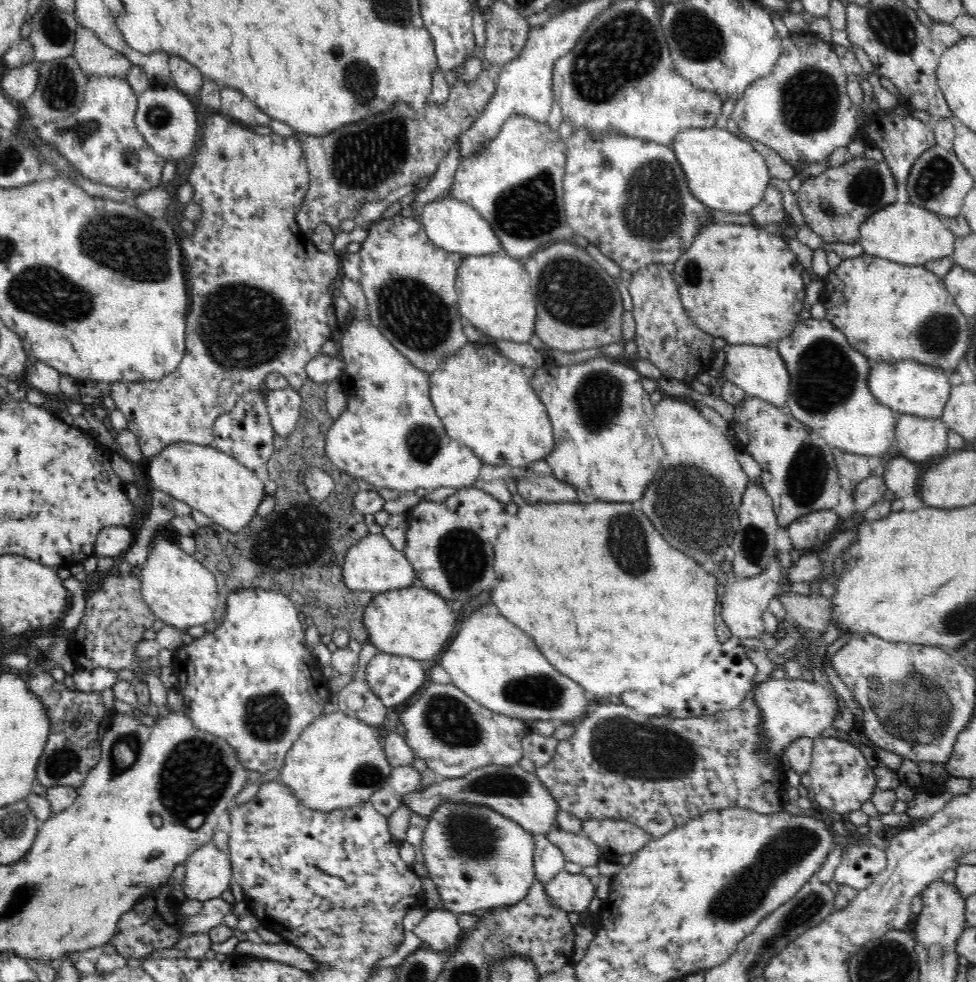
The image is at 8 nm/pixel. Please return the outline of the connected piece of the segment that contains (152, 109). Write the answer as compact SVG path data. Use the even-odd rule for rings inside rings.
M175 86L164 89L150 89L139 95L135 116L136 127L146 140L146 143L165 159L185 158L198 146L198 116L194 104Z

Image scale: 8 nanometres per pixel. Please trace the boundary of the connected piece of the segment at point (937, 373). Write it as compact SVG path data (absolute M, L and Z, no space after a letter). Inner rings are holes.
M870 361L868 388L876 400L902 415L914 415L930 419L941 418L942 410L948 402L951 389L948 374L940 367L932 367L918 361L898 361L878 363Z

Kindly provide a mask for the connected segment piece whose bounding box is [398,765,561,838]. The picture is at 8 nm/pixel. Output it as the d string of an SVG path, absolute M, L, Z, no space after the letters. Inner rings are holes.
M488 765L470 770L466 776L460 776L460 778L440 777L425 791L414 790L414 792L400 795L398 799L400 804L408 805L412 813L416 812L423 816L425 821L434 812L436 806L446 801L486 805L520 824L522 829L531 832L537 838L545 836L550 830L556 828L556 814L561 810L556 799L552 797L550 789L544 787L544 783L536 777L536 773L528 772L519 765Z

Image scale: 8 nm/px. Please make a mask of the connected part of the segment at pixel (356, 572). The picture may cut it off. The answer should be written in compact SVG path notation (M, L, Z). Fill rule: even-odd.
M368 534L350 547L344 562L344 582L350 590L358 590L375 595L392 590L402 590L413 587L416 573L412 564L406 559L401 550L396 550L384 535Z

